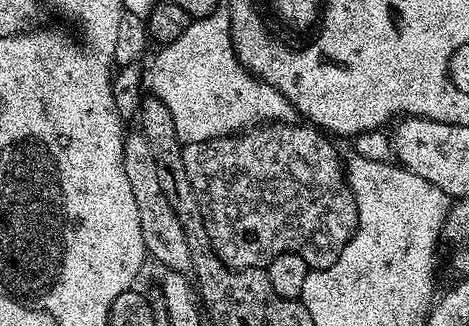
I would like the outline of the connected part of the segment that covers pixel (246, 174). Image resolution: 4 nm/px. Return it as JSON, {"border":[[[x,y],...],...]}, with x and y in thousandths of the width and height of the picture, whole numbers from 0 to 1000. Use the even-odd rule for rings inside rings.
{"border":[[[565,374],[552,387],[539,387],[518,411],[497,411],[490,417],[467,417],[439,436],[420,442],[392,442],[388,497],[397,497],[397,534],[414,571],[414,595],[422,607],[422,632],[431,644],[431,669],[439,693],[439,718],[448,730],[452,761],[461,773],[461,788],[469,794],[486,822],[552,822],[561,825],[586,785],[603,773],[638,773],[648,798],[665,822],[693,822],[704,816],[719,791],[721,779],[738,755],[738,742],[759,709],[759,623],[751,604],[751,586],[742,580],[736,518],[729,512],[729,479],[716,469],[716,454],[706,442],[710,433],[684,402],[665,387],[646,387],[635,374]],[[665,479],[682,479],[682,564],[674,555],[674,528],[663,515]]]}

